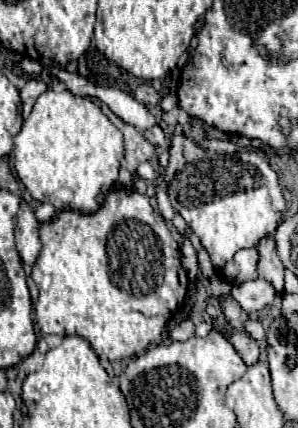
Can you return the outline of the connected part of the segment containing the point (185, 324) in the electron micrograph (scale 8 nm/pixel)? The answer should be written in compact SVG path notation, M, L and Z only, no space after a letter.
M190 318L175 326L169 333L174 341L184 342L195 335L195 326Z

